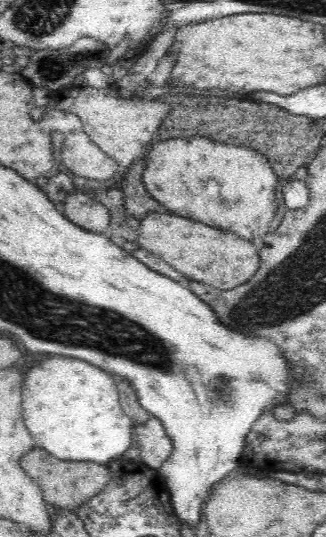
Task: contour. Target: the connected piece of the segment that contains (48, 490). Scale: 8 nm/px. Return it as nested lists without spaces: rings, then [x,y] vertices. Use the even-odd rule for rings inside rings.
[[[37,448],[21,458],[20,466],[41,488],[44,500],[52,510],[77,513],[85,502],[100,494],[110,480],[107,465],[90,461],[63,461]]]

